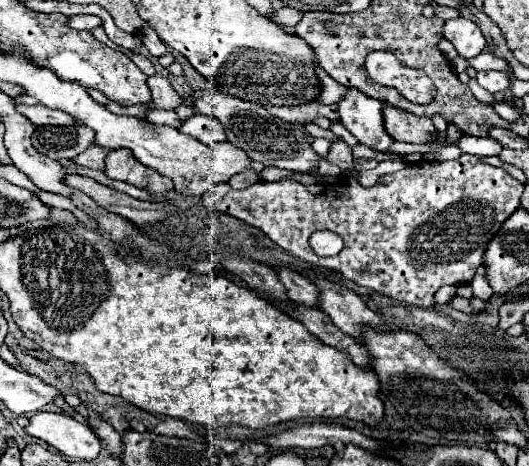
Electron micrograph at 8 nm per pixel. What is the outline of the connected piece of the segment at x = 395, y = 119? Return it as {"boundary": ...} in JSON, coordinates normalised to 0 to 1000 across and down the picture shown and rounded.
{"boundary":[[[737,223],[726,227],[726,270],[730,270],[730,283],[752,305],[805,309],[824,300],[824,275],[813,253],[790,253]]]}

